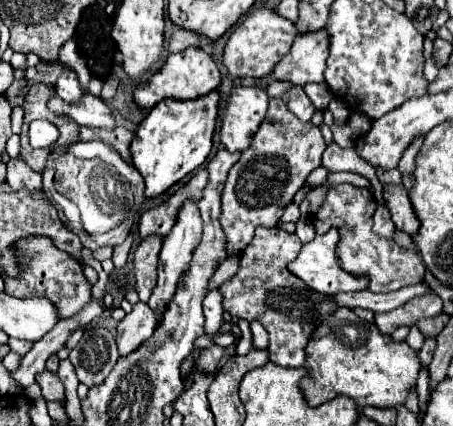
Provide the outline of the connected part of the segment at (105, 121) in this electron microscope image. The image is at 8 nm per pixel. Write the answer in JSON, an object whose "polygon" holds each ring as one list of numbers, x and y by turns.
{"polygon":[[86,93,84,95,84,101,80,101,76,105,68,105,68,103,60,101,58,95,54,95,50,99,48,107,54,113,62,113,62,115,72,117,78,125,84,125,84,127,106,129,106,131,116,129,116,119,114,119,110,107,100,97,94,97,90,93]]}

